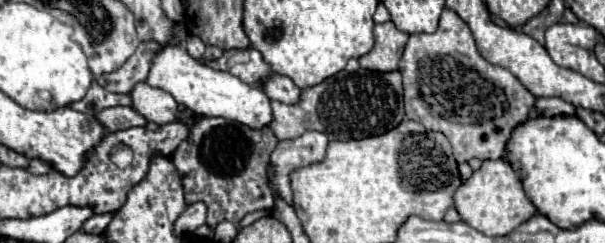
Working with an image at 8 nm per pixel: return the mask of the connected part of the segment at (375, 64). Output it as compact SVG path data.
M388 21L388 23L382 23L382 25L374 27L374 37L376 37L376 43L374 43L370 53L366 53L358 59L360 65L364 69L380 71L380 73L396 71L398 61L402 57L402 51L406 47L408 35L398 31L394 27L394 23Z

